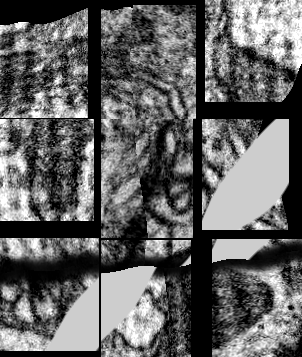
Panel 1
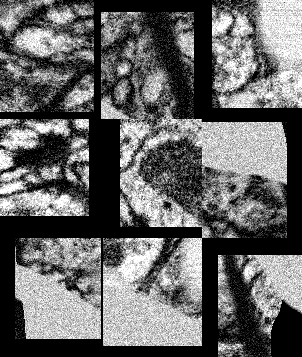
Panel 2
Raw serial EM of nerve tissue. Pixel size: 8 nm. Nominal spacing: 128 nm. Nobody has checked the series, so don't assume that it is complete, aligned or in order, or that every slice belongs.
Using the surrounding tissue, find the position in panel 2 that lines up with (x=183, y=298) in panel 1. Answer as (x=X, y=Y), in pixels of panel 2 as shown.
(x=189, y=168)

